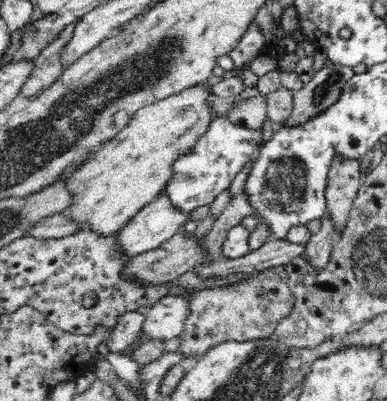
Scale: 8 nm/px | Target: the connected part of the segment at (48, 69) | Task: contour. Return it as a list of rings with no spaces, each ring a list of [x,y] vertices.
[[[80,19],[66,25],[58,36],[46,47],[40,51],[35,59],[35,68],[31,76],[22,86],[23,96],[30,100],[39,95],[43,90],[47,90],[57,78],[63,74],[64,64],[62,63],[63,51],[67,43],[73,37],[73,29]]]

